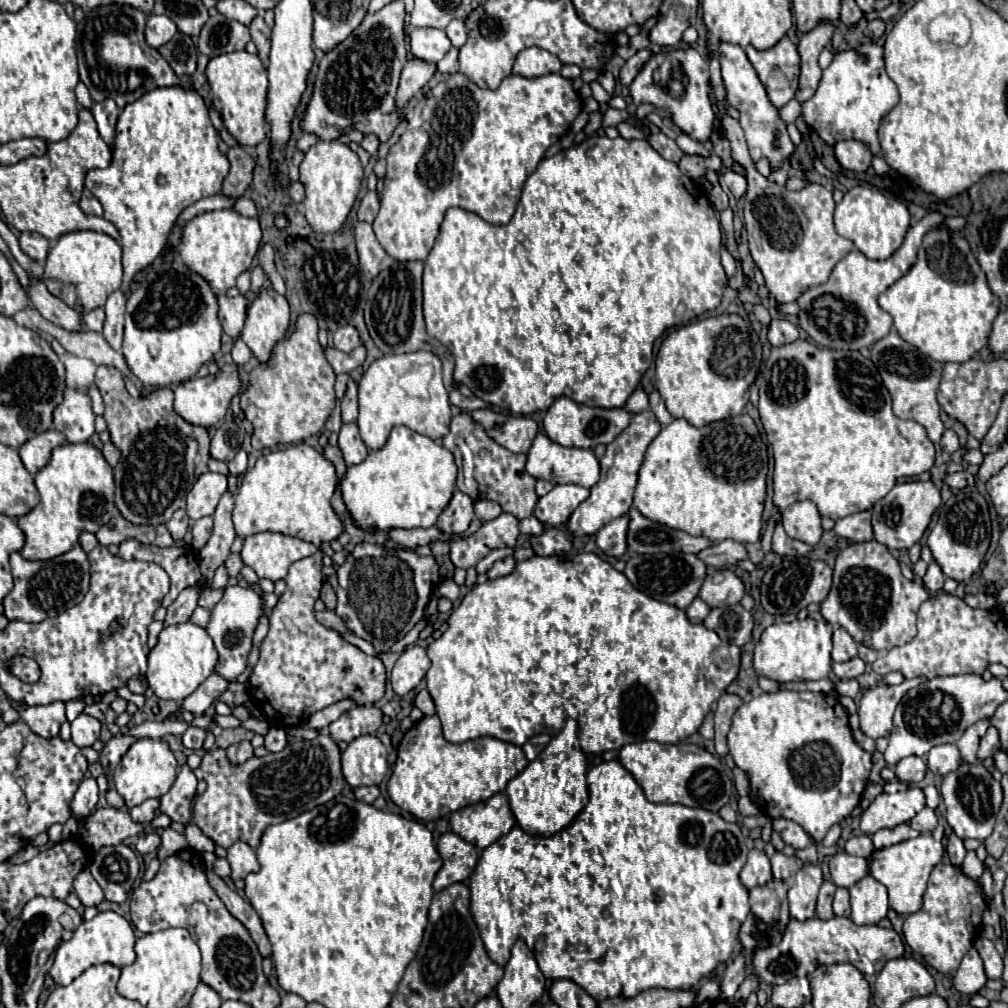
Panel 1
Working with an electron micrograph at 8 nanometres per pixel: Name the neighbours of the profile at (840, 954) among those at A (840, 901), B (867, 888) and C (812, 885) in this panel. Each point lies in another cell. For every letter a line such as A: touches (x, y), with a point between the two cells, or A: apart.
A: touches (843, 915)
B: touches (861, 925)
C: touches (803, 919)

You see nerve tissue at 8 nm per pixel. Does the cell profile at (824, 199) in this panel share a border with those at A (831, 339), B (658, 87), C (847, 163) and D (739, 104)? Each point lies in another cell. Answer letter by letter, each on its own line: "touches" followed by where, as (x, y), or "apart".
A: touches (829, 275)
B: touches (709, 71)
C: apart
D: touches (745, 141)

